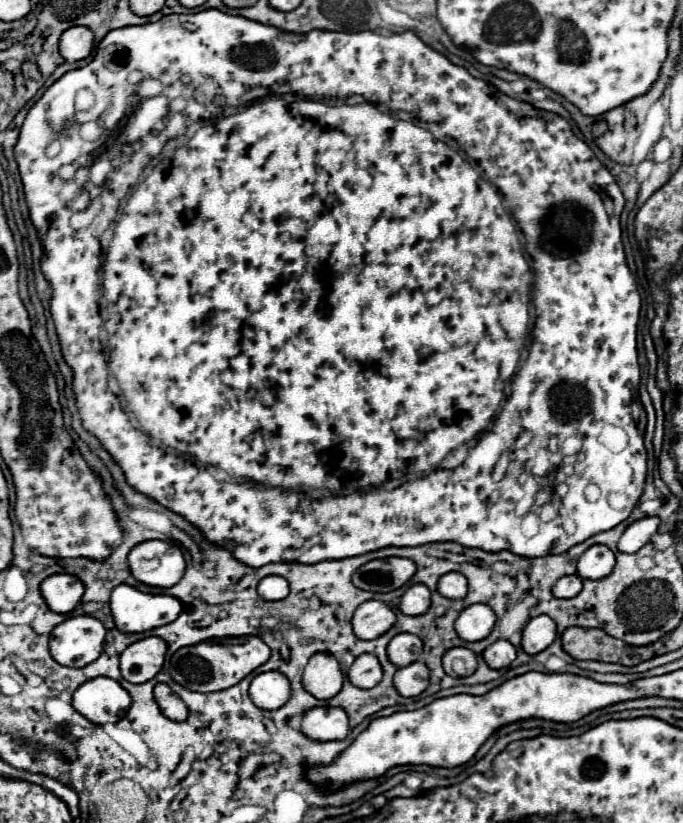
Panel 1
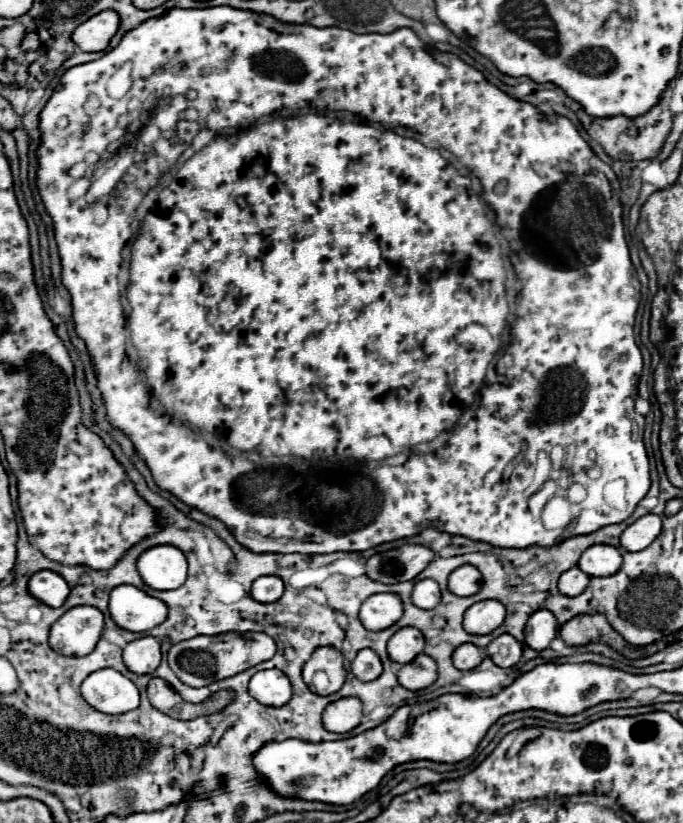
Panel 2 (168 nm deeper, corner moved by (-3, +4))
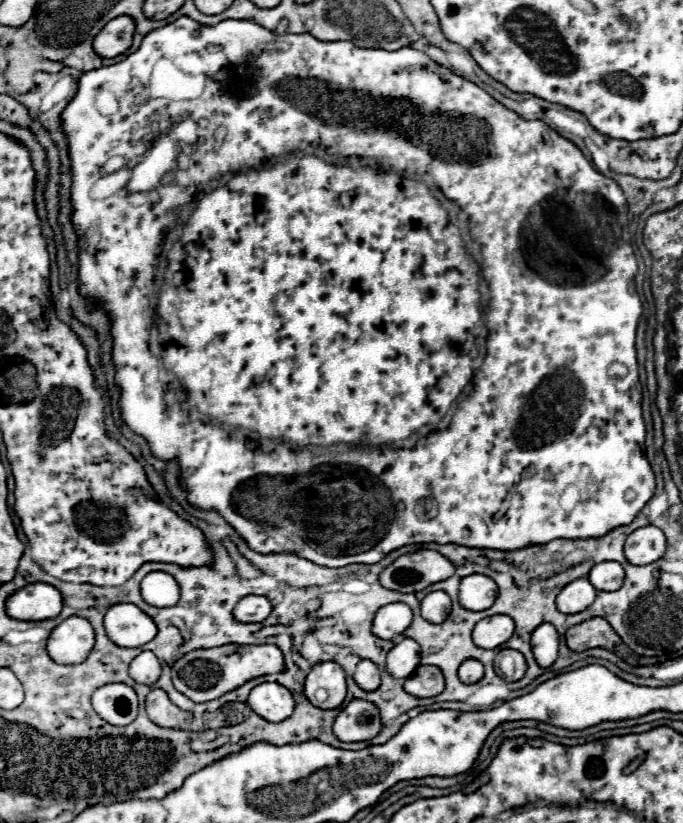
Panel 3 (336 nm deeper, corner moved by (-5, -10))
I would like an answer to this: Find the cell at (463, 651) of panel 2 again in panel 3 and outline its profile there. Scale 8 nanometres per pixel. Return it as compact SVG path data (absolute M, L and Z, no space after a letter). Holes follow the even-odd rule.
M468 659L460 665L458 677L462 683L478 683L484 677L484 665L476 659Z

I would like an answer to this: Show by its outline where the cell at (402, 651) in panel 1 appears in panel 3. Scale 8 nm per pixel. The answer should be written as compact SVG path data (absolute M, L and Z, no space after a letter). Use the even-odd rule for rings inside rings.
M408 637L398 641L386 657L386 671L392 677L400 679L408 679L408 675L412 675L412 671L416 671L418 665L420 665L420 645Z

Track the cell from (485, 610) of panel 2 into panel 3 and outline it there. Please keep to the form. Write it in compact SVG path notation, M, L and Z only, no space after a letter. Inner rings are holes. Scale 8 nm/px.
M508 615L486 617L472 631L474 643L482 649L496 649L504 645L512 635L514 635L514 621Z

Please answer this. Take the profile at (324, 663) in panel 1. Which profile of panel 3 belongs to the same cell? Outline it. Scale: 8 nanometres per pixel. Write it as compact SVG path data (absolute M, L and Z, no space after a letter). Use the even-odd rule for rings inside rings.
M318 663L310 669L306 677L304 693L308 701L320 709L336 709L346 697L346 675L338 663ZM324 689L328 697L324 701L316 699L316 691Z

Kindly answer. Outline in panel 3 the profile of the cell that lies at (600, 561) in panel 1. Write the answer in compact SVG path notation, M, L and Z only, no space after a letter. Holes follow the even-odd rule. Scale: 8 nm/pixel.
M604 561L592 567L588 581L596 591L618 591L624 581L624 569L616 561Z

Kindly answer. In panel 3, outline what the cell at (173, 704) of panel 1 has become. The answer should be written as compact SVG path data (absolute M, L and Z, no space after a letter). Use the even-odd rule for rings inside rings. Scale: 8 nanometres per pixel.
M152 689L146 695L146 713L160 727L186 729L186 731L202 731L208 729L208 719L196 719L194 713L182 711L176 707L162 689Z

